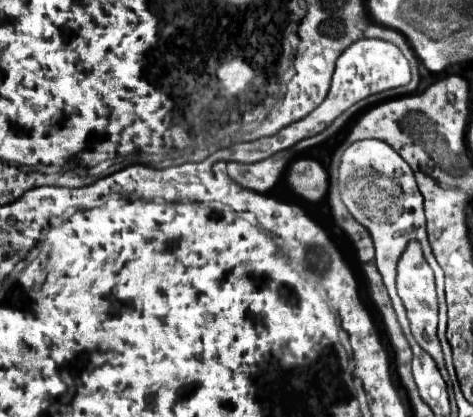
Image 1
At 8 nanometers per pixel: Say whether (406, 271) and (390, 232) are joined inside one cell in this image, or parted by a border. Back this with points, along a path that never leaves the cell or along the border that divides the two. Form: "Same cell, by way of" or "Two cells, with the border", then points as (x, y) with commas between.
Two cells, with the border (406, 315), (405, 307), (396, 289), (397, 262), (403, 250), (409, 245), (409, 242), (417, 241)

